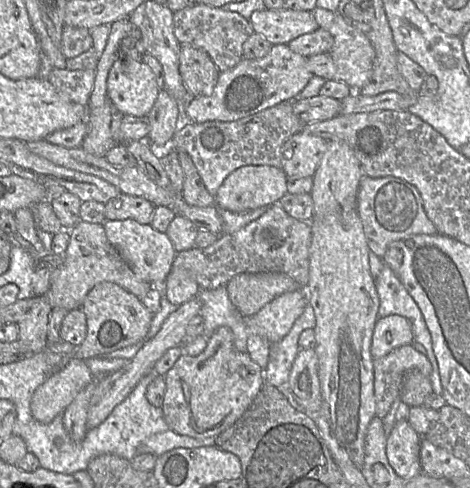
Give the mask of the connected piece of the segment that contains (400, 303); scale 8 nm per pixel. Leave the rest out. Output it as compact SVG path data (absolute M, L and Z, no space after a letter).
M384 265L375 278L375 286L380 301L378 318L398 315L408 319L412 325L414 341L423 345L430 363L434 361L432 338L422 312L389 266Z

